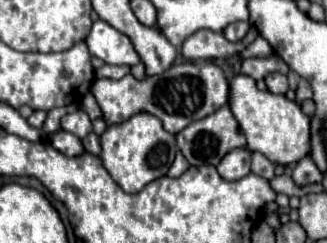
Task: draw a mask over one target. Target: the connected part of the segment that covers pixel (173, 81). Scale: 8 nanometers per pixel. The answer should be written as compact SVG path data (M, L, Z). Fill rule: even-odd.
M180 61L162 75L146 77L144 81L136 81L132 75L126 75L120 81L96 79L90 93L96 97L108 125L122 123L132 115L146 111L156 115L168 133L178 133L192 121L198 121L228 103L228 79L222 69L210 61Z

